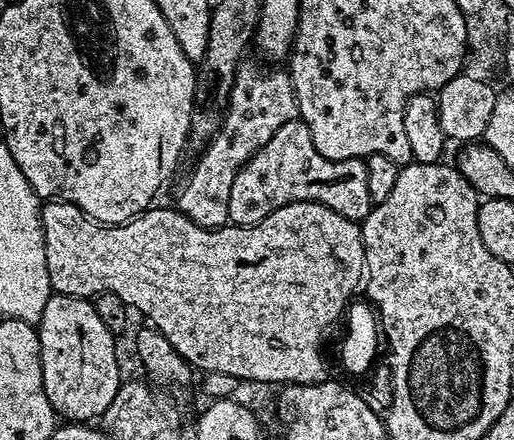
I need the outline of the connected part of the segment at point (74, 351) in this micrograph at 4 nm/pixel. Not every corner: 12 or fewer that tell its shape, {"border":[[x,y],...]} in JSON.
{"border":[[53,293],[36,331],[43,391],[96,422],[123,383],[88,297]]}

